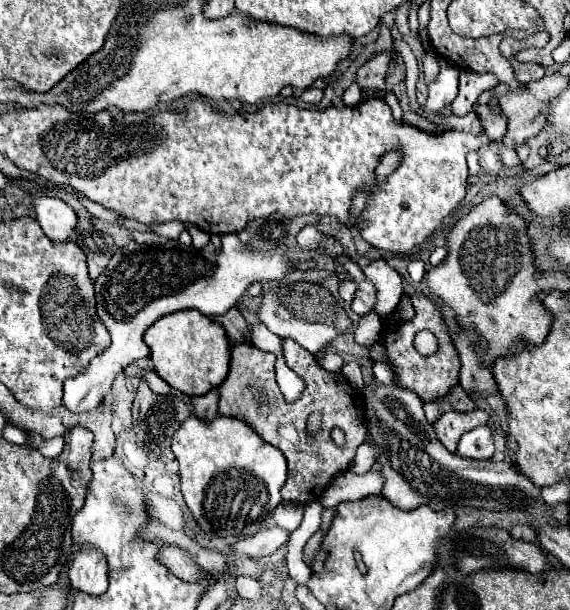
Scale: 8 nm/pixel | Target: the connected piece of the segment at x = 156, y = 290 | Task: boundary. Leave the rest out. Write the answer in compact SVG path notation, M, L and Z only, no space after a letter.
M238 234L223 235L221 251L212 253L186 247L180 241L166 241L164 245L138 245L136 241L130 241L110 257L108 267L94 281L94 291L98 317L108 327L112 345L90 361L88 369L64 383L64 405L70 411L80 413L94 409L100 399L110 393L114 377L124 371L126 365L150 355L142 337L160 317L182 309L198 309L210 317L224 315L236 305L236 299L240 299L250 283L282 279L294 269L292 263L300 261L298 249L278 247L268 253L256 253L252 249L242 251L244 245L240 243Z

